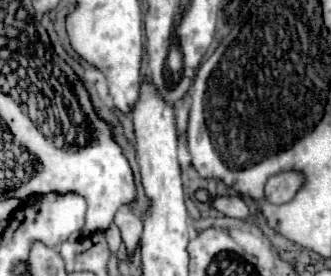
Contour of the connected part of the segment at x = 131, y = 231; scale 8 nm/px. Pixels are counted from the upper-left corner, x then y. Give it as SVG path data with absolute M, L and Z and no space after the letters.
M127 208L119 210L117 216L115 216L115 224L117 224L117 228L121 230L121 238L123 238L123 244L125 244L125 248L127 248L127 256L129 256L129 258L133 256L135 248L139 246L143 222L145 222L145 214L137 216L137 214L133 214L131 210L127 210Z

